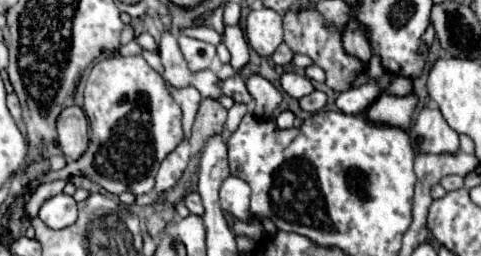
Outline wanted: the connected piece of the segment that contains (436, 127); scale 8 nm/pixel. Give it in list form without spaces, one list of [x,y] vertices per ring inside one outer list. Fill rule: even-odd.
[[[423,107],[413,129],[411,139],[421,153],[457,153],[459,135],[447,125],[437,107]]]

